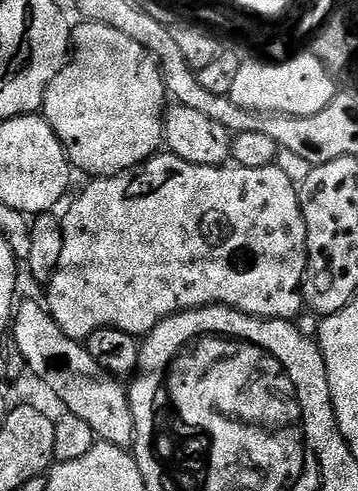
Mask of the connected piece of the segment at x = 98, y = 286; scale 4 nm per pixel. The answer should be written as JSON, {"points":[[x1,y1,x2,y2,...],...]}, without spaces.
{"points":[[160,152,131,170,88,182,91,183,76,196,67,215,62,215,61,260,57,264,57,272,53,272,50,282,45,286,45,305,65,336,86,340,98,330,120,330,132,336,146,336,171,314,178,314,181,310,196,310,202,306,231,306,255,318,298,319,299,310,304,309,302,289,303,277,307,271,307,229,299,203,299,187,293,180,289,180,289,176,285,176,285,172,281,172,279,165,265,168,245,168,234,164,202,166,181,160,176,154]]}

